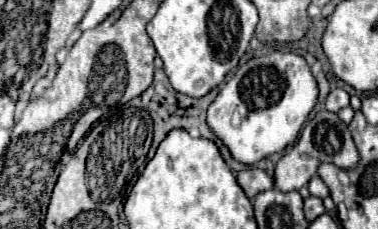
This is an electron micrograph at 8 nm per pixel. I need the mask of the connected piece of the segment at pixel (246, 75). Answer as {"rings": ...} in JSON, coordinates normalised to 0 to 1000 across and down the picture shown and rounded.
{"rings":[[[722,223],[627,293],[553,459],[548,546],[595,624],[622,703],[675,721],[786,616],[812,502],[839,450],[839,406],[839,354],[796,240]]]}

